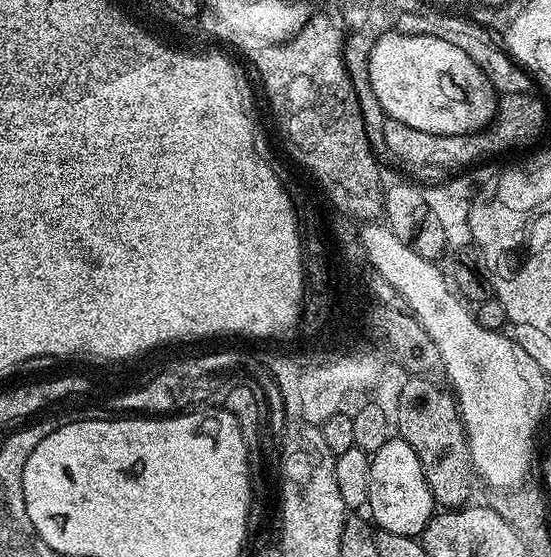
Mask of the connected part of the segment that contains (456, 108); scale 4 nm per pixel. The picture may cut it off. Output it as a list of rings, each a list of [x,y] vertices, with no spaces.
[[[385,33],[371,48],[371,86],[387,119],[444,136],[478,134],[498,113],[496,91],[468,53],[434,36]]]

